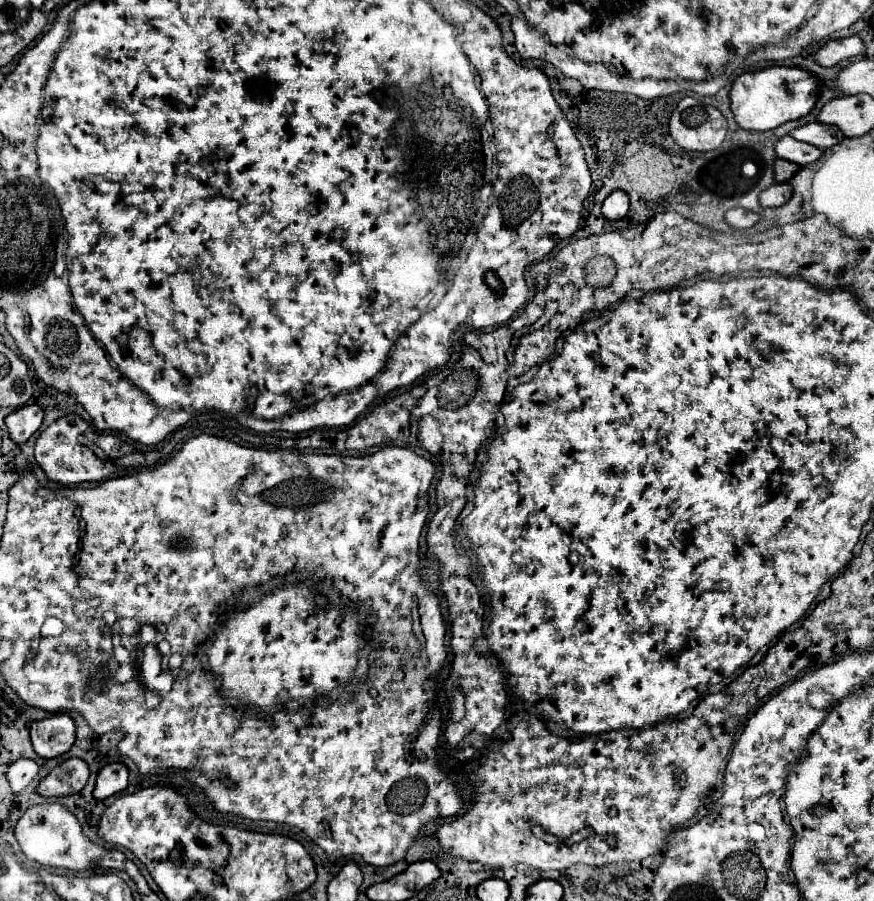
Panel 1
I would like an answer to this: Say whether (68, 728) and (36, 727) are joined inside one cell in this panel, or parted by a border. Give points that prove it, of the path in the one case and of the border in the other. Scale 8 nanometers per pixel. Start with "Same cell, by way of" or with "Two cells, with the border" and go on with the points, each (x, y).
Same cell, by way of (53, 721)

